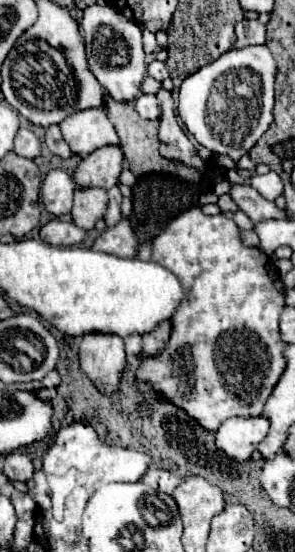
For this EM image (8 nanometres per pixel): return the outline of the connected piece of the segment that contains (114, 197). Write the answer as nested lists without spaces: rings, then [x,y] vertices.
[[[111,187],[107,191],[107,195],[109,195],[109,203],[107,203],[107,211],[105,211],[105,221],[107,221],[107,227],[113,227],[123,219],[123,215],[121,215],[121,199],[123,197],[119,193],[119,187]]]

